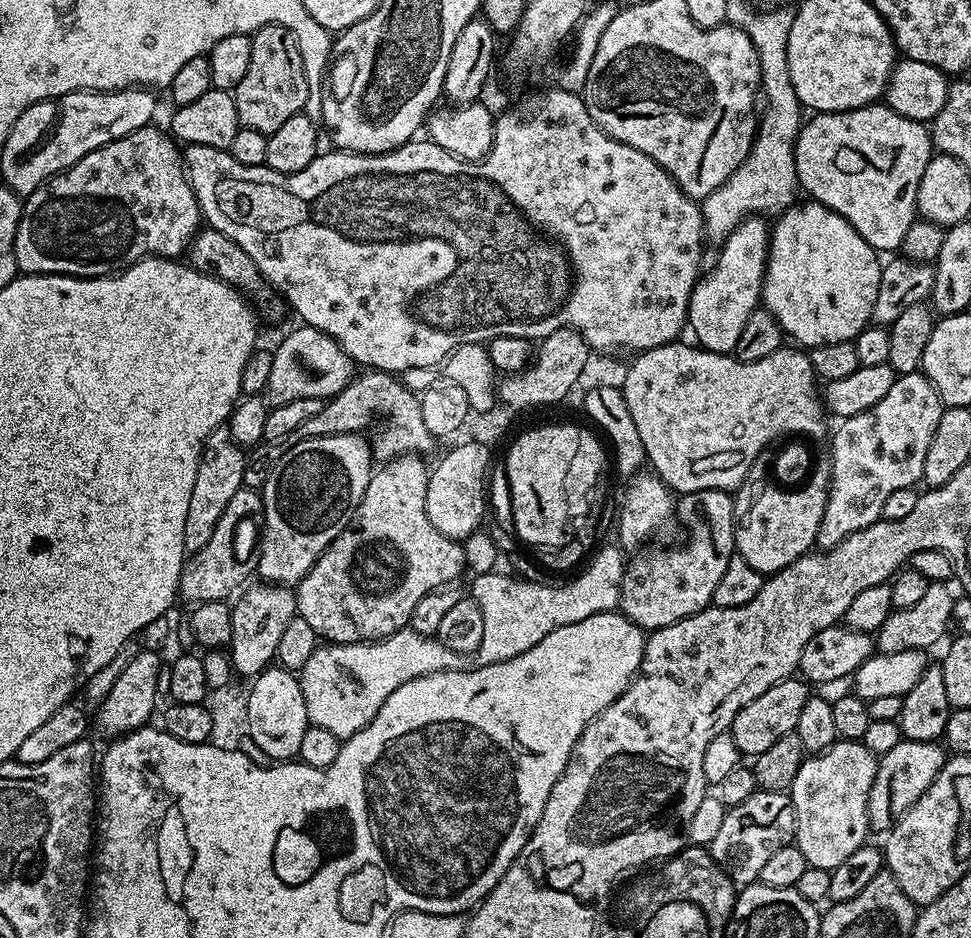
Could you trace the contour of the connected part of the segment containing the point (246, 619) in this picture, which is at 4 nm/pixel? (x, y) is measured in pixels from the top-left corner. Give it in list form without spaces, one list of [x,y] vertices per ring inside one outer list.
[[[267,582],[255,583],[249,583],[235,597],[236,604],[234,600],[231,605],[230,642],[226,651],[232,658],[232,671],[237,677],[255,678],[276,660],[278,641],[282,639],[286,625],[298,615],[296,594],[291,587]]]

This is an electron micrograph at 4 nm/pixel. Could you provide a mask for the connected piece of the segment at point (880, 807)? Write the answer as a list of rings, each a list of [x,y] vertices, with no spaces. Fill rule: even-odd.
[[[901,738],[894,750],[886,750],[886,754],[877,759],[874,786],[870,786],[868,795],[868,827],[873,833],[887,833],[904,812],[910,810],[922,794],[926,794],[930,782],[934,782],[946,759],[945,749],[940,749],[940,746],[931,740],[918,742]]]

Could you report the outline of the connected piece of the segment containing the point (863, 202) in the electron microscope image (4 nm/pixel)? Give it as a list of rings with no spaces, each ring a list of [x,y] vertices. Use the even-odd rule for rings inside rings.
[[[884,102],[845,112],[818,112],[811,118],[801,123],[800,133],[796,135],[794,162],[801,189],[808,191],[815,203],[842,214],[877,253],[895,253],[902,238],[906,238],[906,230],[918,219],[918,182],[922,182],[922,174],[926,174],[926,166],[934,155],[929,129],[919,120],[902,118],[902,114]]]

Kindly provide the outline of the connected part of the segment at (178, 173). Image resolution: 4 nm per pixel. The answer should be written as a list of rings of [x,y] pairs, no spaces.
[[[156,127],[134,130],[134,134],[126,134],[126,138],[118,138],[86,154],[86,158],[27,196],[16,235],[16,267],[21,273],[111,276],[148,256],[180,258],[191,249],[202,227],[200,207],[177,141],[165,129],[164,133]]]

